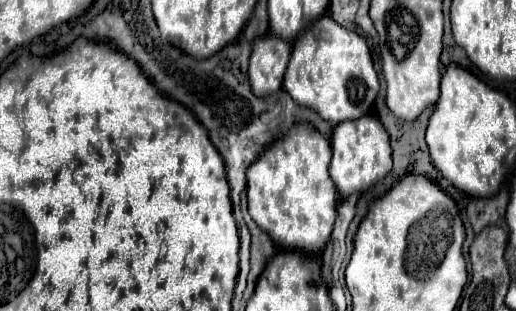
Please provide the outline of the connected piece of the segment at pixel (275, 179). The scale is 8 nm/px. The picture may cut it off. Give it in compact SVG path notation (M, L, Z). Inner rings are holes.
M296 124L288 136L280 138L278 142L270 144L258 160L248 168L248 212L254 218L254 222L270 234L270 238L284 246L304 252L320 252L326 242L330 240L334 222L336 222L336 206L340 202L336 186L328 174L328 166L332 160L332 146L330 142L308 124Z

